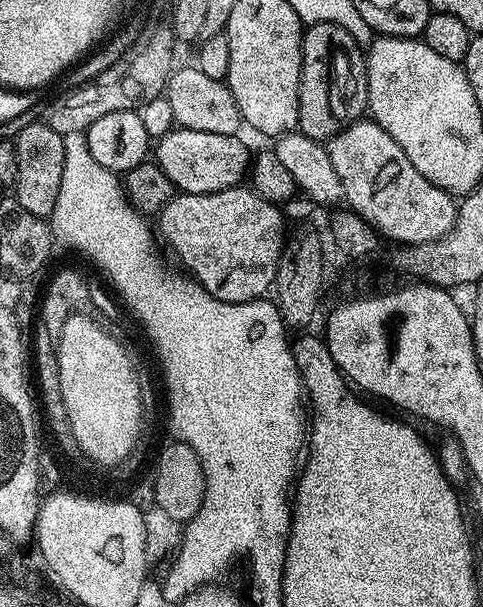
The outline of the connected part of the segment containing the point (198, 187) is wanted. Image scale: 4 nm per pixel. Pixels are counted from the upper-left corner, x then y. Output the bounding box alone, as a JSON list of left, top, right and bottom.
[155,127,251,193]

